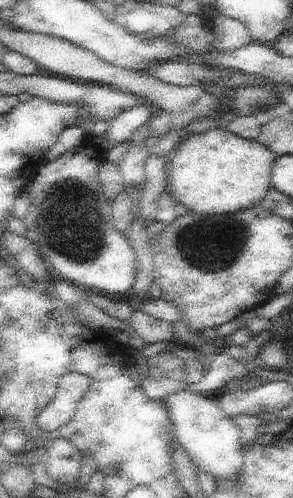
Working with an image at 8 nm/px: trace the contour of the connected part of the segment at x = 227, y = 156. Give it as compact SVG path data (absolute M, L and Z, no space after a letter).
M225 128L189 134L168 167L168 189L176 201L200 215L231 214L258 206L272 187L276 154L260 140L244 139Z

